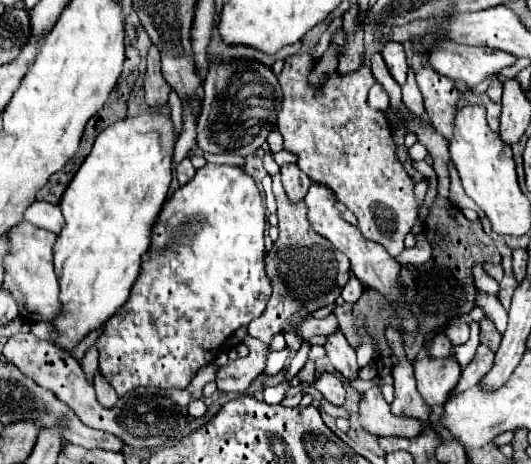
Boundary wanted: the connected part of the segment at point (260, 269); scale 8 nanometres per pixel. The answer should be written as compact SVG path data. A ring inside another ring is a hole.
M206 163L202 169L196 171L194 179L188 181L184 187L180 187L180 191L174 191L174 195L164 203L156 225L152 229L152 241L150 241L150 249L144 255L142 267L140 267L140 275L132 287L130 299L116 311L114 317L110 317L102 329L102 335L98 335L96 339L96 347L100 353L100 373L106 377L106 381L116 389L118 397L126 395L126 391L134 389L134 387L162 387L162 389L186 389L190 385L190 379L194 379L194 375L200 371L200 367L206 367L206 363L212 363L226 339L240 327L248 325L252 319L256 319L264 309L266 303L272 295L272 287L270 287L270 279L266 275L266 265L264 265L264 227L266 227L266 217L264 217L264 205L262 205L262 197L260 191L254 183L252 177L246 175L246 171L242 167L230 167L230 165L212 165Z

